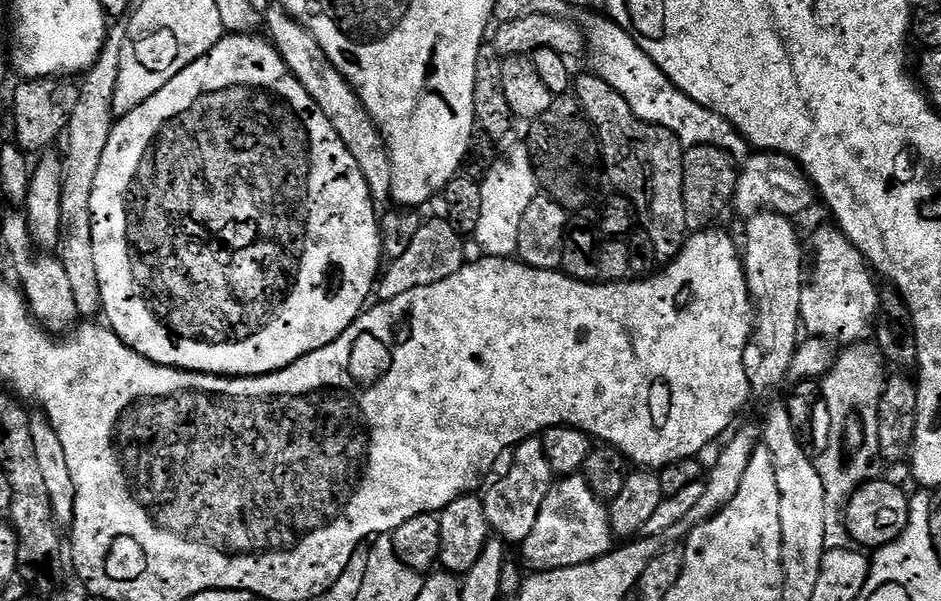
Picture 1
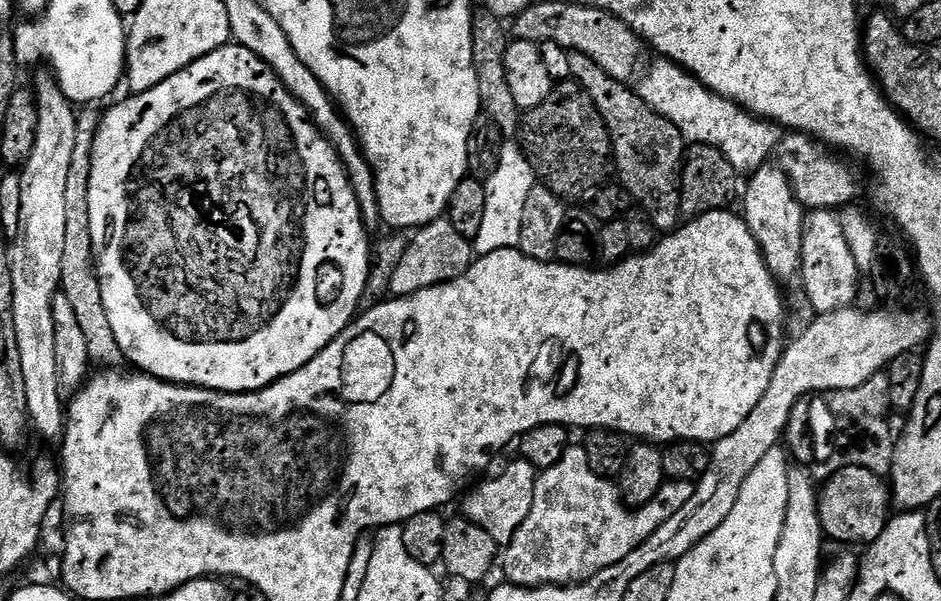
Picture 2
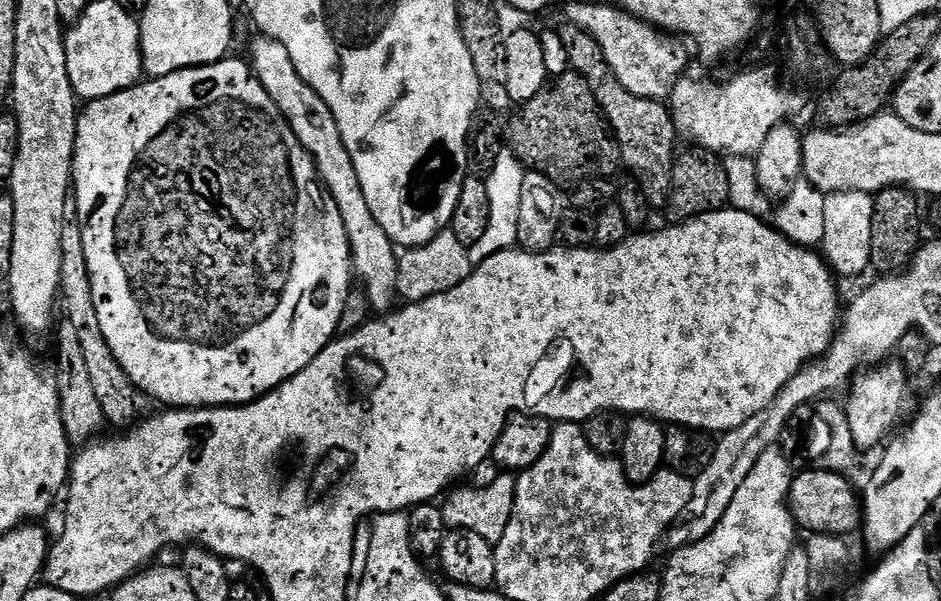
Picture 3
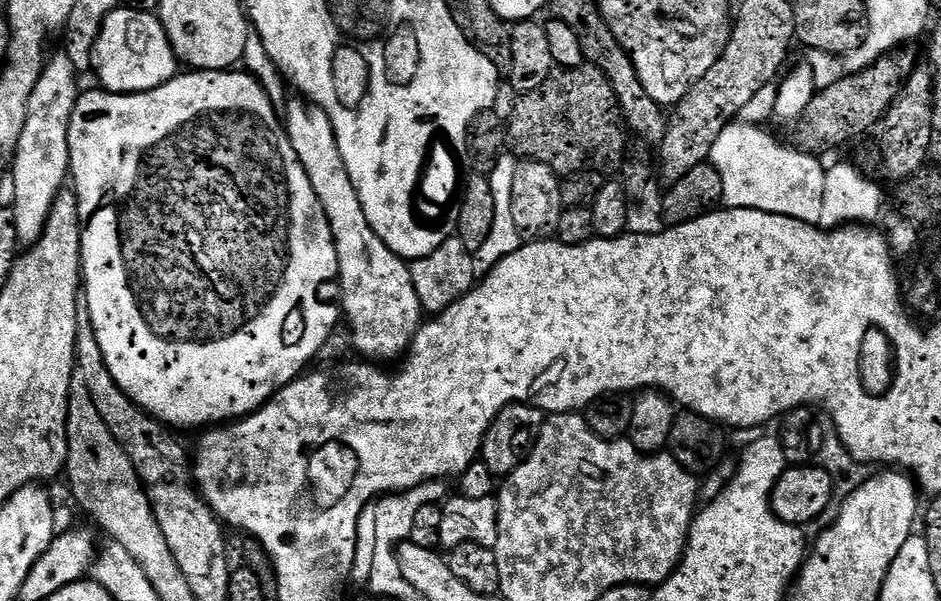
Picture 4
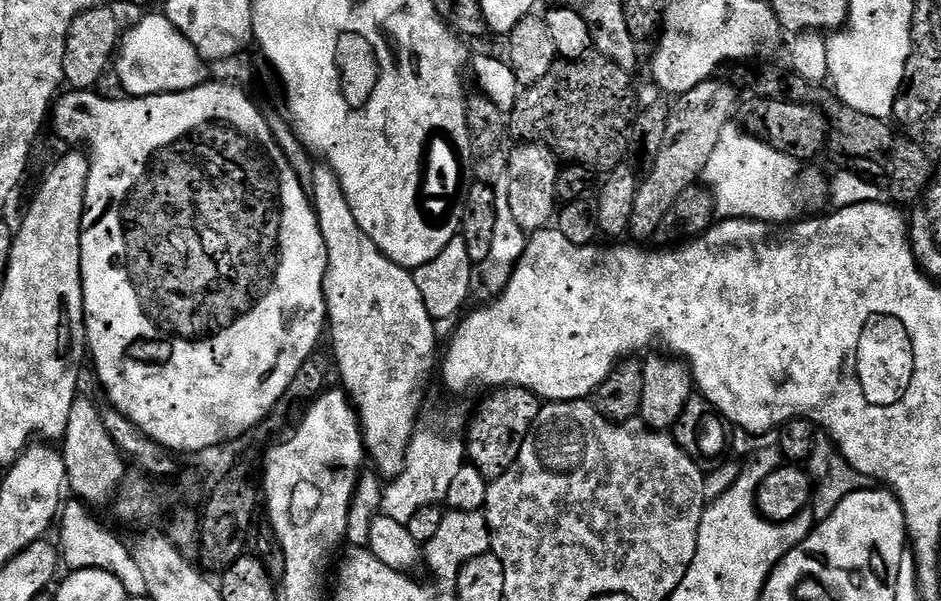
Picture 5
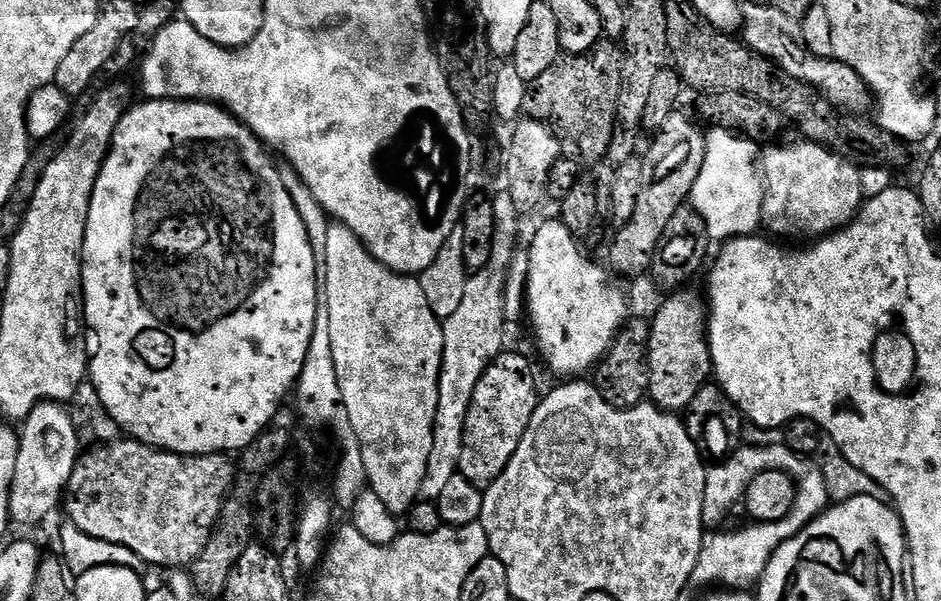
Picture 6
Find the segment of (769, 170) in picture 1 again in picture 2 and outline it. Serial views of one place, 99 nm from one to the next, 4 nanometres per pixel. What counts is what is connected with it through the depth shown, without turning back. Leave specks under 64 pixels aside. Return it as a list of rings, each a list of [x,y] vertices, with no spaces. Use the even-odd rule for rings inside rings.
[[[787,133],[780,140],[774,158],[784,171],[801,205],[811,211],[840,210],[854,202],[858,184],[853,172],[833,153],[804,133]]]

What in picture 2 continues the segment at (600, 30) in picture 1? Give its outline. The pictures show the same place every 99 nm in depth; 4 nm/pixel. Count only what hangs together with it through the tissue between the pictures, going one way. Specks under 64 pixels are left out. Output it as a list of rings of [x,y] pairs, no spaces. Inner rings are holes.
[[[656,58],[644,77],[639,77],[638,93],[662,118],[668,119],[684,136],[689,145],[705,144],[716,148],[734,166],[737,177],[749,178],[773,159],[776,147],[786,135],[785,129],[775,122],[762,120],[744,111],[733,100],[714,94],[705,84],[691,76],[678,64]]]

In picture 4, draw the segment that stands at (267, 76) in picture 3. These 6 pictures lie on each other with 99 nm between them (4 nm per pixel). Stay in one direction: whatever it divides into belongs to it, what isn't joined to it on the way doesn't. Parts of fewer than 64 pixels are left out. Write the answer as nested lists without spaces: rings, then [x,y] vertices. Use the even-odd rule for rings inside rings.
[[[289,99],[282,123],[288,130],[294,154],[298,154],[298,162],[302,162],[302,170],[306,170],[306,178],[310,178],[310,186],[314,186],[314,194],[318,194],[318,202],[322,202],[322,210],[326,210],[334,234],[340,267],[338,304],[343,319],[352,328],[353,349],[372,362],[399,361],[411,349],[412,339],[419,334],[426,316],[418,290],[414,290],[409,261],[394,254],[394,250],[374,234],[370,222],[366,222],[366,210],[362,210],[358,190],[354,190],[354,182],[350,182],[350,174],[346,174],[346,162],[342,162],[342,150],[338,150],[328,115],[307,99],[296,99],[300,100]]]

